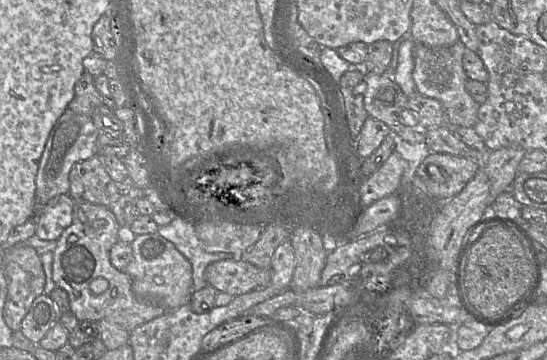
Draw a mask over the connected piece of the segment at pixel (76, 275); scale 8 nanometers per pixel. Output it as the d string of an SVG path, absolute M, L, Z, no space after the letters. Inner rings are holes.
M74 199L72 224L63 231L54 250L52 277L56 286L68 293L70 311L79 321L104 319L131 332L137 326L163 315L165 308L138 299L132 290L130 277L112 265L110 250L118 241L119 228L109 207ZM99 277L107 279L109 286L102 294L95 295L90 290L90 283Z

